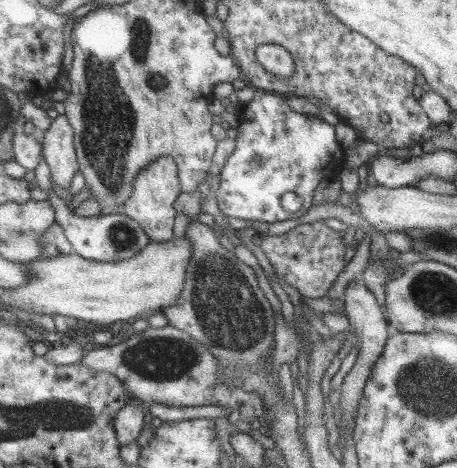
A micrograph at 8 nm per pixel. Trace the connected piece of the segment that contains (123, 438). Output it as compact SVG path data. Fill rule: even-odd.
M131 400L119 413L114 420L115 430L118 431L118 439L122 445L133 444L143 428L145 428L145 416L147 408L140 402Z

